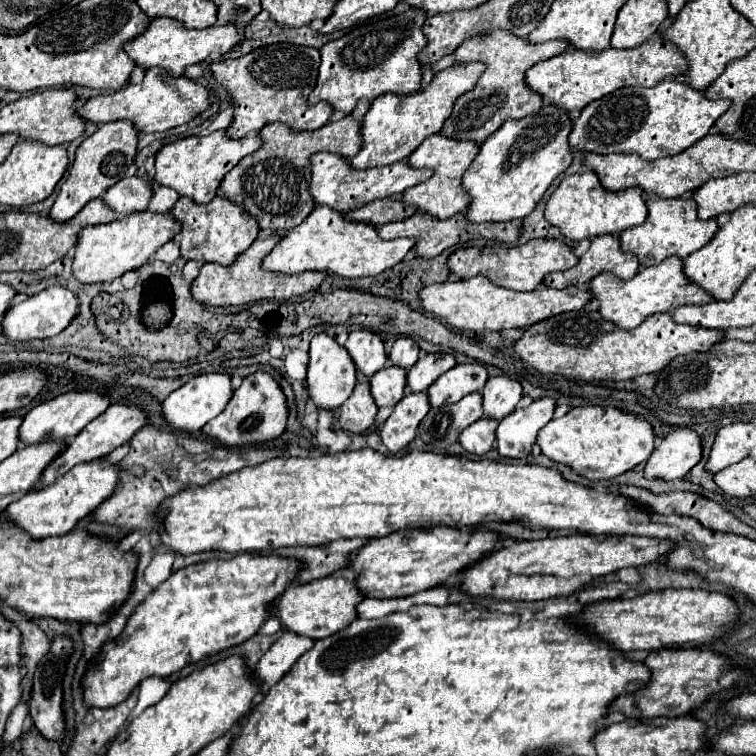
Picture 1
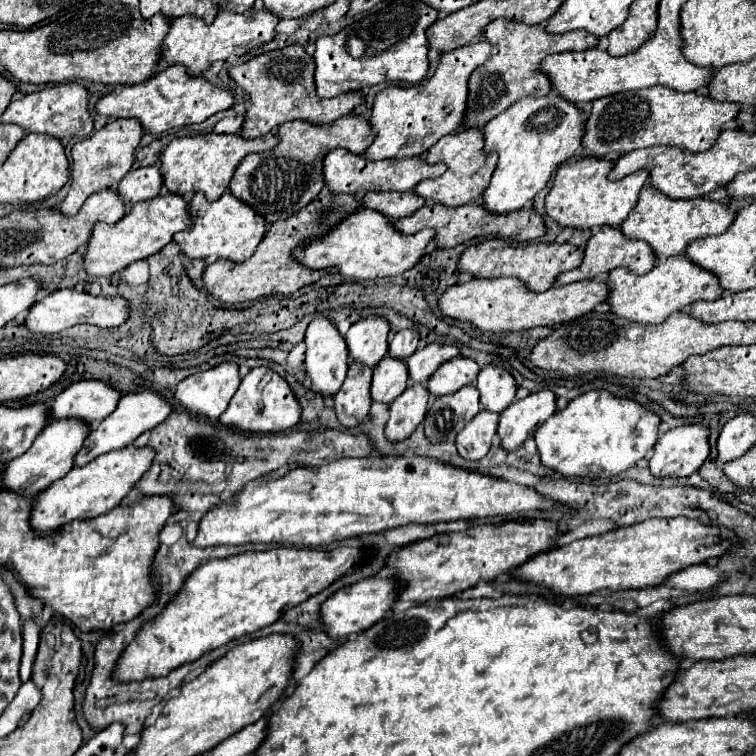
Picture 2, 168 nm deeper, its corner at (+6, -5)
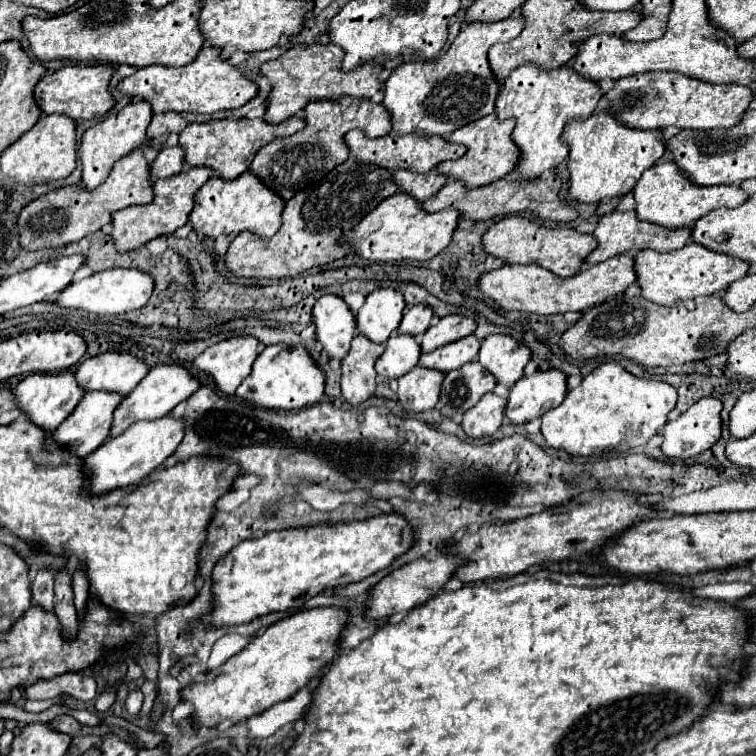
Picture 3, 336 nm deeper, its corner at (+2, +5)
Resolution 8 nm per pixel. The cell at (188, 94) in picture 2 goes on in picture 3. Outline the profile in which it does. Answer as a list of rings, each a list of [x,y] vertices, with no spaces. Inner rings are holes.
[[[204,46],[198,56],[184,64],[184,66],[150,66],[140,68],[132,76],[124,78],[118,84],[118,90],[130,98],[140,98],[150,102],[154,114],[164,112],[194,112],[194,114],[212,114],[226,108],[240,108],[250,98],[256,96],[256,84],[246,80],[234,66],[228,62],[216,58],[216,50],[210,50],[210,46]]]

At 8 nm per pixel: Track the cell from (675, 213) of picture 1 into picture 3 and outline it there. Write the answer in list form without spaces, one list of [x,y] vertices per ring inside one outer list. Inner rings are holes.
[[[658,162],[648,172],[640,176],[640,180],[634,186],[634,200],[636,200],[636,216],[644,222],[658,224],[668,230],[678,228],[692,228],[696,220],[710,214],[718,208],[736,208],[740,206],[748,196],[738,186],[692,186],[672,162]]]

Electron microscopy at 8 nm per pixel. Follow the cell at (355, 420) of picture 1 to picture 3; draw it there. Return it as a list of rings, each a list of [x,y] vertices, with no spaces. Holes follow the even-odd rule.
[[[358,334],[352,340],[348,356],[342,360],[342,394],[350,406],[360,406],[376,390],[376,372],[374,362],[384,352],[384,344],[368,342]]]

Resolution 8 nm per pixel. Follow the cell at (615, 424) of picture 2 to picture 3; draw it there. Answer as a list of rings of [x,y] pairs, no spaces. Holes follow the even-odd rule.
[[[606,362],[592,370],[580,386],[570,390],[560,406],[542,416],[542,434],[548,446],[572,456],[600,456],[620,444],[622,452],[628,452],[658,434],[674,406],[676,390],[670,384],[636,378],[620,364]]]

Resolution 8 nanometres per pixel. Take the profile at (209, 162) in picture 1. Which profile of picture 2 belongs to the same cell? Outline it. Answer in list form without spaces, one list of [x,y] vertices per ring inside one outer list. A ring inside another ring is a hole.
[[[202,134],[202,136],[188,136],[172,140],[164,152],[160,154],[160,170],[164,176],[164,186],[168,192],[190,196],[194,192],[204,192],[210,202],[218,200],[224,190],[228,188],[234,170],[244,160],[244,156],[252,152],[266,152],[278,144],[278,136],[254,138],[248,140],[240,134]]]

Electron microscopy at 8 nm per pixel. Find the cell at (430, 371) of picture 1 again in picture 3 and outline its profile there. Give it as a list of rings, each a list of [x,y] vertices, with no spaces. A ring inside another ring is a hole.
[[[458,314],[444,316],[438,322],[434,322],[426,330],[426,334],[420,338],[422,354],[428,354],[436,348],[442,348],[448,342],[456,342],[456,340],[472,334],[474,328],[476,328],[474,318],[464,318],[464,316],[458,316]]]

